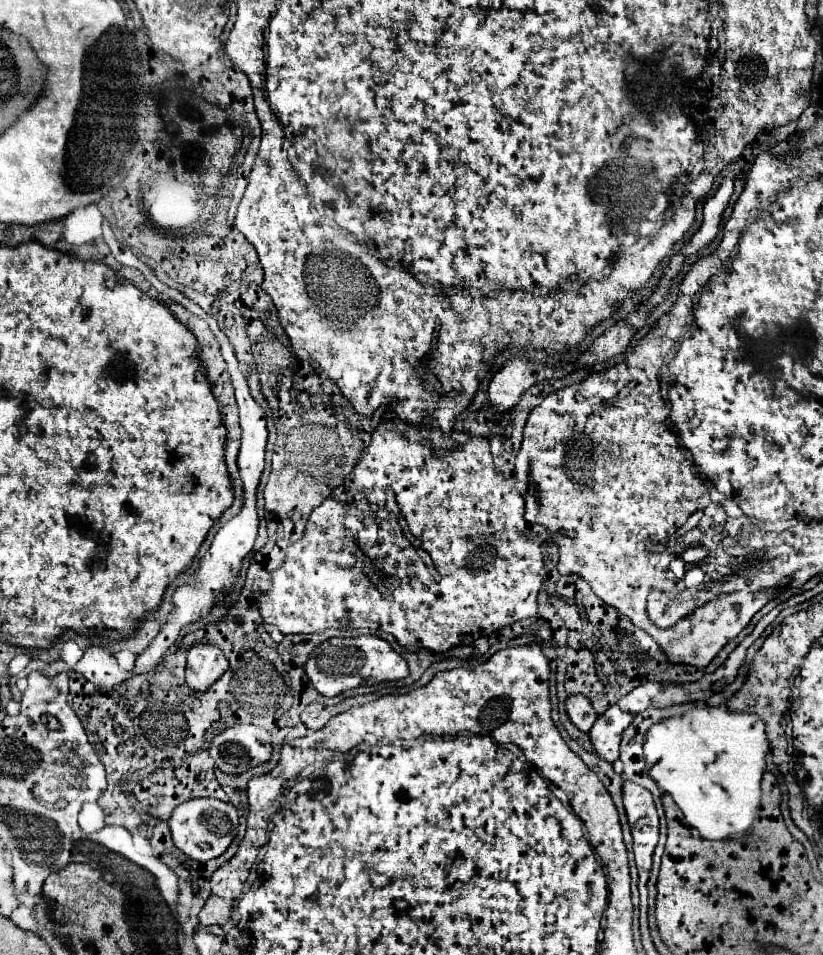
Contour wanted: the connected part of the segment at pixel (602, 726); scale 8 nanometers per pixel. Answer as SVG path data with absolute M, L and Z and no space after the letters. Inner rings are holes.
M611 705L603 715L597 717L589 731L591 745L595 753L605 759L607 763L613 763L619 759L619 743L621 743L621 733L631 725L631 719L635 715L619 711L617 705Z

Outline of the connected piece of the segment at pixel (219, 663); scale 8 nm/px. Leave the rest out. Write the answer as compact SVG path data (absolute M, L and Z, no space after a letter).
M193 645L187 655L185 685L197 693L207 691L225 671L229 661L215 645Z

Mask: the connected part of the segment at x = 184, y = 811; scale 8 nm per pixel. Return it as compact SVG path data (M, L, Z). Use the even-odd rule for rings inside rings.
M193 799L191 803L181 803L171 819L169 827L177 849L181 849L191 859L215 859L227 851L239 831L239 815L231 803L219 799Z

